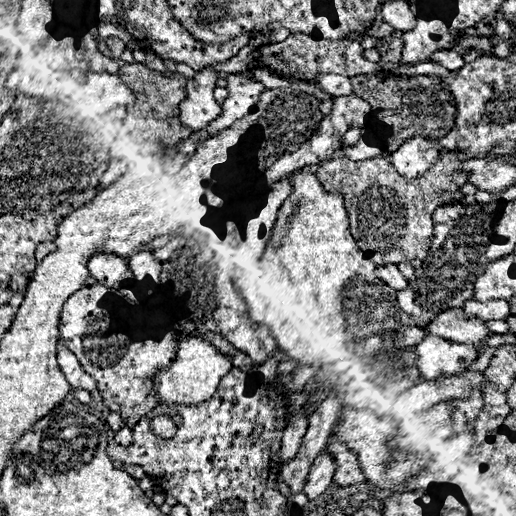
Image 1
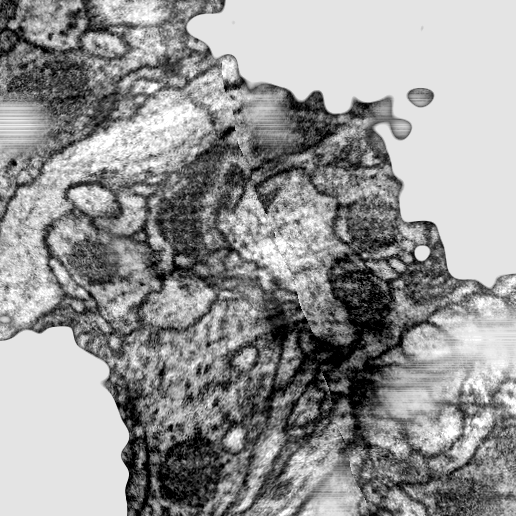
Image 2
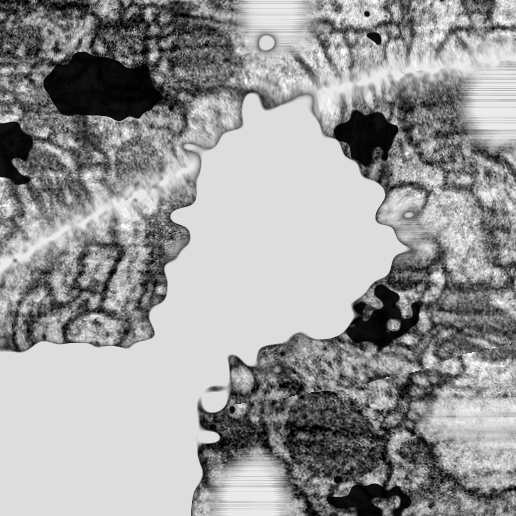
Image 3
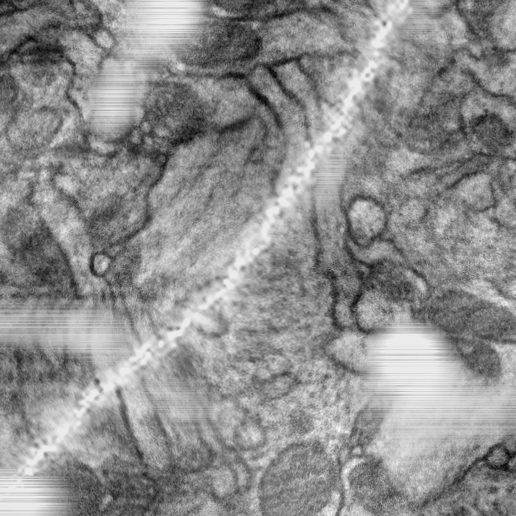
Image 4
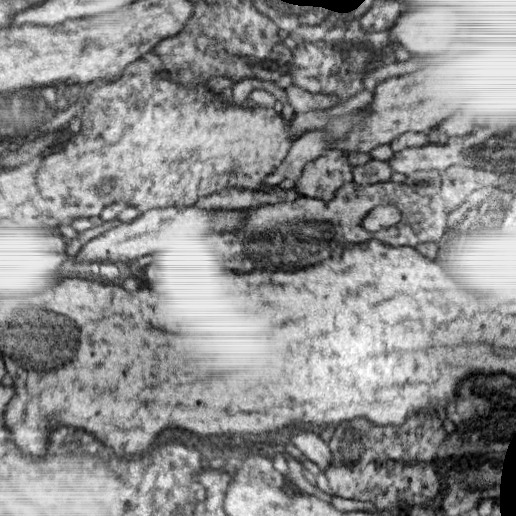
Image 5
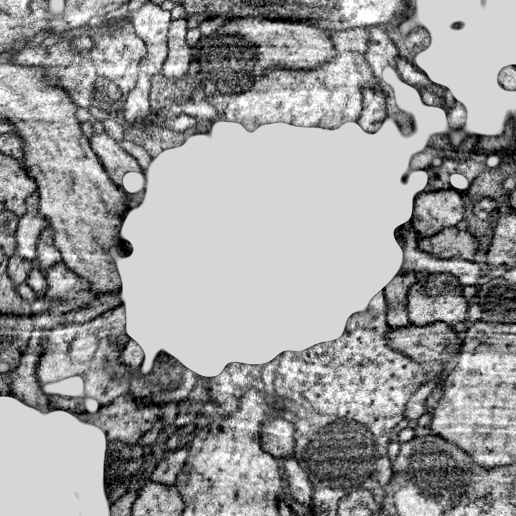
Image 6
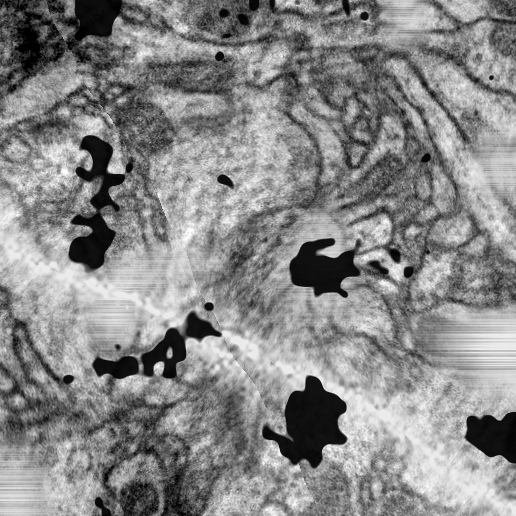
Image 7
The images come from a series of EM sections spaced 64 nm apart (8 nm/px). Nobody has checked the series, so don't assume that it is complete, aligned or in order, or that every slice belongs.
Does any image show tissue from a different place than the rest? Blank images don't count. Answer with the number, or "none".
5

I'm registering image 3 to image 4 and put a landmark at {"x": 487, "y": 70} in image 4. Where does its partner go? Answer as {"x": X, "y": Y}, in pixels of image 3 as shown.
{"x": 479, "y": 46}

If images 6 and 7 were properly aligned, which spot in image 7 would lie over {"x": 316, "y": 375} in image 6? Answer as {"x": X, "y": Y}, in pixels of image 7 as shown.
{"x": 273, "y": 406}

